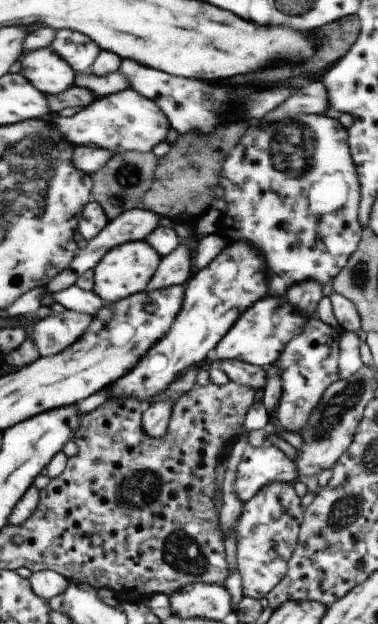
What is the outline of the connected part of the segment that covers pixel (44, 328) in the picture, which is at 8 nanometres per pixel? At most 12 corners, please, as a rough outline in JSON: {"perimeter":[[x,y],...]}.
{"perimeter":[[52,313],[33,325],[42,357],[65,352],[94,315]]}

